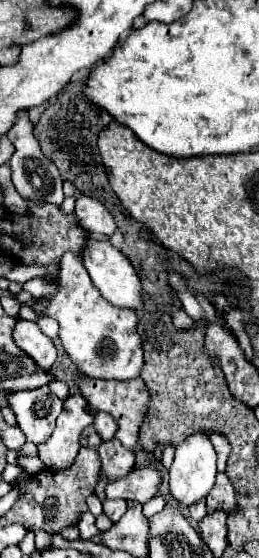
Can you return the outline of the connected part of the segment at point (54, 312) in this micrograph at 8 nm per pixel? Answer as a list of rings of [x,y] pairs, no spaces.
[[[65,253],[61,259],[61,279],[57,293],[41,297],[31,305],[37,313],[47,313],[59,321],[61,345],[85,377],[129,381],[141,375],[143,367],[143,341],[137,333],[137,315],[131,309],[111,305],[101,297],[101,291],[93,285],[81,257]]]

